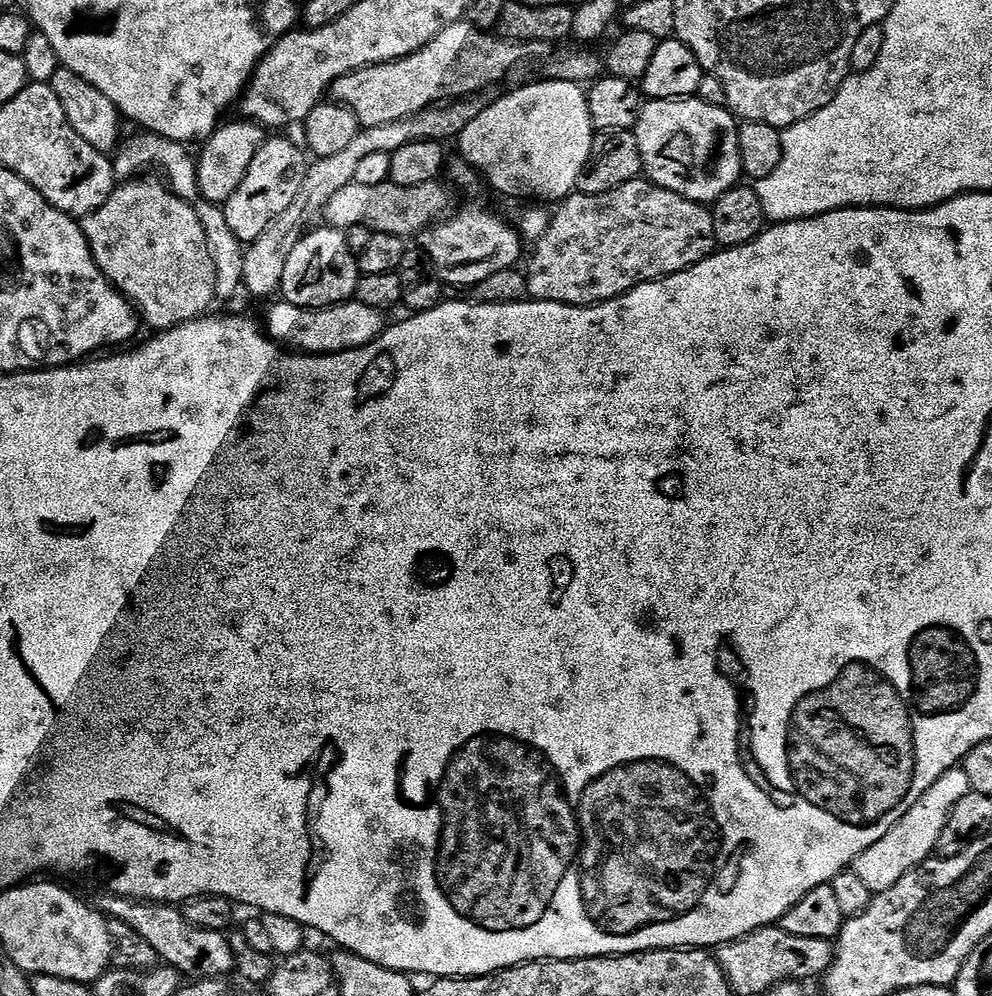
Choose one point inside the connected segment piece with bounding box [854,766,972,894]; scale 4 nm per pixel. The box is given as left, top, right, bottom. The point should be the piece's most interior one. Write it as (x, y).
(914, 838)

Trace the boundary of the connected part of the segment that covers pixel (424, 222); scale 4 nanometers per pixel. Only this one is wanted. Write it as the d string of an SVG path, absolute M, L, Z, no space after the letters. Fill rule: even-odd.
M431 180L417 188L398 186L391 182L378 186L362 186L352 183L338 190L334 198L326 205L322 213L322 220L329 228L347 230L354 226L366 226L371 232L394 234L405 238L415 237L432 227L449 211L448 192L440 182Z

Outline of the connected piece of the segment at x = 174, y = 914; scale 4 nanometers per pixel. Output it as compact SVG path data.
M111 894L101 895L99 911L103 912L105 917L112 920L121 920L126 922L126 926L130 926L130 930L134 930L137 934L142 934L142 938L146 938L146 942L150 942L150 946L154 946L157 957L167 967L179 970L181 977L197 980L219 980L232 976L235 969L234 952L231 950L231 942L224 932L212 932L210 929L197 927L195 923L189 923L184 917L183 911L179 907L170 904L154 904L142 900L127 900L124 896L113 896Z

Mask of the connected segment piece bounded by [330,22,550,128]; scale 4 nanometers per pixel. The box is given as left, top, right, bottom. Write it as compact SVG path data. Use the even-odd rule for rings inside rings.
M467 22L451 24L429 44L422 46L422 50L406 58L375 64L338 78L338 82L332 84L330 96L335 103L356 115L361 128L386 126L388 122L410 118L444 101L484 94L480 92L502 83L532 55L547 57L547 52L550 48L546 44L516 44Z

